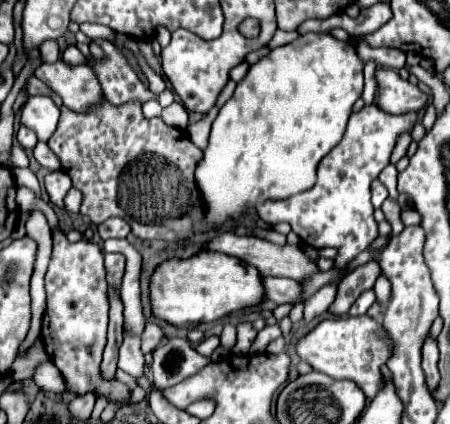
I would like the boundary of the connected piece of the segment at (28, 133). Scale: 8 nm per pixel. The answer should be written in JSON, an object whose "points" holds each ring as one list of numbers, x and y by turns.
{"points":[[25,126,19,128,17,140,19,140,19,144,21,144,25,150,33,150,35,144,37,144,37,136,33,134,33,130,29,130,29,128,25,128]]}

